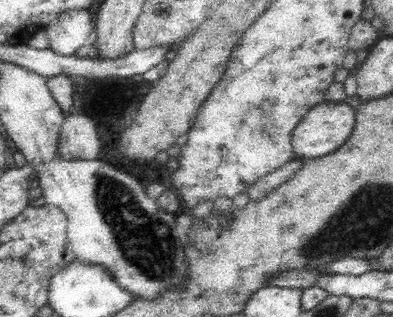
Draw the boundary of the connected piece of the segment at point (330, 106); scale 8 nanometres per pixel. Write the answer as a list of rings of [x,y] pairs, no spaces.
[[[324,101],[311,108],[293,129],[291,133],[293,150],[301,158],[313,159],[317,156],[325,156],[347,142],[347,138],[353,132],[353,126],[355,126],[355,110],[347,106],[347,102]]]

